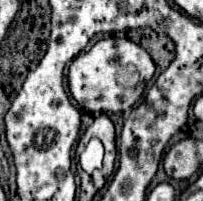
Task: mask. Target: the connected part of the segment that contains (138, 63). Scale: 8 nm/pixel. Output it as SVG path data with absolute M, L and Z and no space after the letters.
M125 37L99 39L89 51L79 53L69 65L69 91L73 99L89 113L125 113L141 99L147 81L155 73L151 55Z

